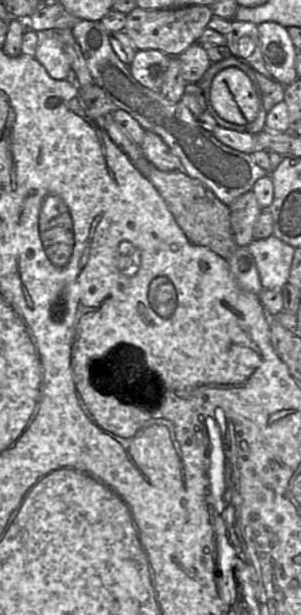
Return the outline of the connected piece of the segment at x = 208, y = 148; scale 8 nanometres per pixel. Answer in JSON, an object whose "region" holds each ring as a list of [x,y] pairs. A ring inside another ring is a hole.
{"region":[[[79,20],[74,27],[71,29],[72,30],[72,35],[75,38],[75,40],[77,41],[77,43],[80,46],[81,52],[83,54],[83,57],[85,59],[87,68],[90,72],[90,75],[92,77],[92,84],[97,85],[98,87],[100,87],[106,94],[106,96],[111,100],[111,102],[113,103],[113,105],[115,106],[116,109],[120,109],[123,110],[125,112],[127,112],[132,118],[134,118],[139,124],[140,126],[145,130],[145,131],[150,131],[153,132],[155,134],[157,134],[158,136],[160,136],[162,138],[162,140],[166,143],[166,145],[169,147],[171,153],[173,155],[175,155],[176,157],[179,158],[180,162],[181,162],[181,166],[182,166],[182,170],[191,178],[198,180],[200,183],[202,183],[205,187],[207,187],[209,190],[211,190],[213,192],[213,194],[225,205],[229,206],[237,197],[243,195],[244,193],[252,190],[255,182],[264,177],[269,175],[269,173],[262,169],[261,167],[259,167],[253,160],[252,155],[247,154],[247,153],[243,153],[237,150],[234,150],[224,144],[222,144],[220,141],[218,141],[214,135],[212,134],[212,132],[209,132],[205,129],[203,129],[197,122],[196,118],[194,117],[194,115],[190,112],[190,110],[187,108],[187,106],[185,105],[185,103],[183,102],[183,97],[180,101],[178,102],[172,102],[168,99],[166,99],[165,97],[163,97],[159,91],[155,91],[152,89],[149,89],[143,85],[141,85],[139,82],[137,82],[133,76],[130,73],[129,70],[129,66],[126,66],[119,58],[118,56],[115,54],[115,52],[113,51],[109,40],[108,40],[108,36],[109,33],[101,24],[100,21],[90,21],[90,20]]]}

